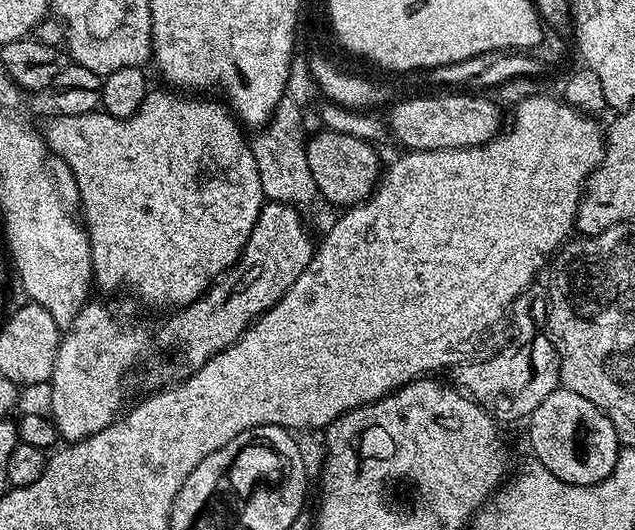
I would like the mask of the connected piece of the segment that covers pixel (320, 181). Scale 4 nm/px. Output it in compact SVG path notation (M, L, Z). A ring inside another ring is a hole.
M321 130L309 137L306 141L308 167L317 188L317 195L330 204L339 204L339 209L345 210L361 204L363 200L370 199L374 189L380 183L380 167L378 168L379 150L373 143L362 141L351 134L342 134L331 130Z

